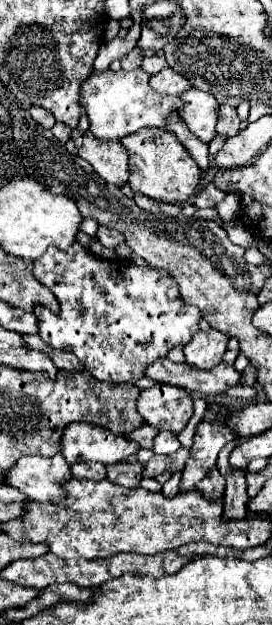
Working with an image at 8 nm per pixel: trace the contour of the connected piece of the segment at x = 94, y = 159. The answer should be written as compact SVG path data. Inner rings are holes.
M79 129L71 131L71 139L75 142L79 157L91 163L93 171L107 183L121 187L127 183L127 149L119 141L102 141L97 139L91 131L81 133Z

